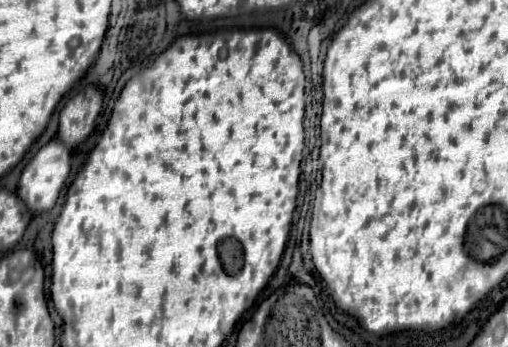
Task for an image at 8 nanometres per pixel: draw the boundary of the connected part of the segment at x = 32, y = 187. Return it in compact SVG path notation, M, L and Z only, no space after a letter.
M52 139L24 167L24 171L20 175L20 181L18 181L18 197L24 201L24 205L30 209L32 215L50 211L58 201L58 195L60 195L60 191L66 183L68 173L70 173L70 151L58 139Z

